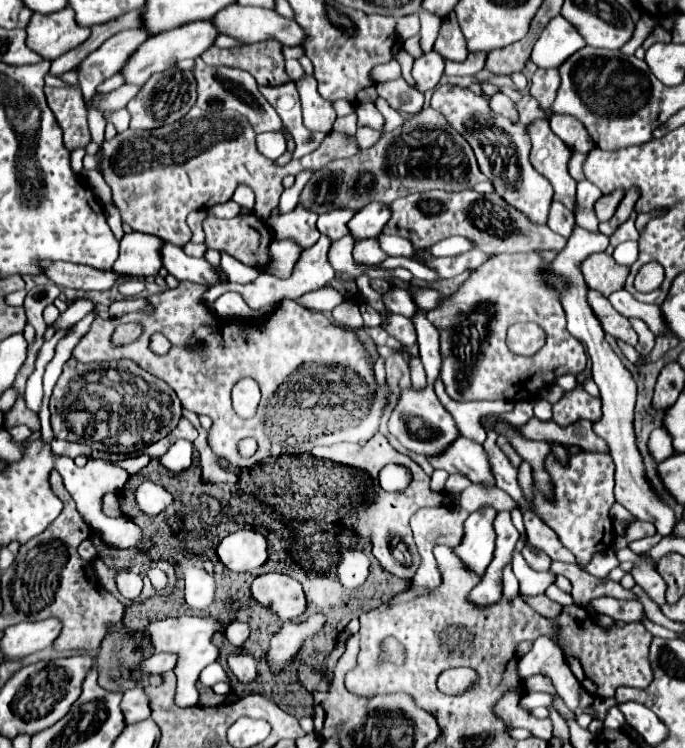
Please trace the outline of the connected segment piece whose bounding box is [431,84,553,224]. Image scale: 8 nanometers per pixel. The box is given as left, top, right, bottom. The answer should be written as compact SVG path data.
M443 84L433 90L431 108L439 110L447 122L467 138L471 144L481 172L491 180L495 192L509 204L515 206L535 224L547 224L547 214L553 200L553 188L529 162L531 142L523 124L513 124L511 120L493 114L483 96L473 94L469 88Z

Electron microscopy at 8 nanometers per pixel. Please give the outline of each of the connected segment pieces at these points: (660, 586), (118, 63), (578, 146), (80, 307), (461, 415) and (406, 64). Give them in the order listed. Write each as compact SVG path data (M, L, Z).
M629 546L621 548L621 550L615 550L615 556L621 562L623 560L631 560L635 564L635 570L631 571L635 583L641 586L657 605L661 606L666 603L666 584L657 570L655 570L656 567L649 560L643 560Z
M123 30L115 36L111 36L103 46L99 46L95 52L91 52L79 66L79 88L83 92L83 98L89 102L97 90L99 84L103 84L107 78L117 74L127 58L147 40L145 30Z
M555 114L549 119L551 130L571 148L577 152L587 154L593 148L593 142L585 130L585 126L577 120L571 118L569 114Z
M87 298L75 300L73 304L69 304L67 312L63 312L61 318L55 322L55 328L61 330L61 328L69 328L69 326L77 324L89 310L93 310L93 302L91 300L87 300Z
M440 378L435 382L435 393L439 396L441 404L449 414L453 416L455 424L458 427L459 434L465 438L471 438L475 442L482 444L486 439L486 429L483 428L479 421L479 416L487 412L503 414L513 410L513 402L507 400L495 400L495 402L455 402L453 398L447 396L445 386Z
M400 48L395 59L402 67L402 77L407 80L407 84L409 84L409 86L415 86L415 82L413 82L413 78L411 78L411 70L415 59L411 55L407 54L408 53L403 48Z

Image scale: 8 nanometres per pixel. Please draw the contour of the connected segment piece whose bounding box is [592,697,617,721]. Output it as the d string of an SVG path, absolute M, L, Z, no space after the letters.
M595 697L592 707L595 710L596 719L603 721L605 719L608 710L615 704L617 704L617 702L614 697L606 699Z

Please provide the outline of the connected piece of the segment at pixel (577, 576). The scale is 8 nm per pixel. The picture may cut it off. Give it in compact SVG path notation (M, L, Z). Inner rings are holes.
M551 562L551 572L553 574L563 574L571 580L573 584L573 598L577 606L585 606L589 600L599 598L599 596L613 596L613 598L635 598L629 590L621 588L619 582L611 582L607 578L595 578L581 570L575 564L563 564L563 562Z

